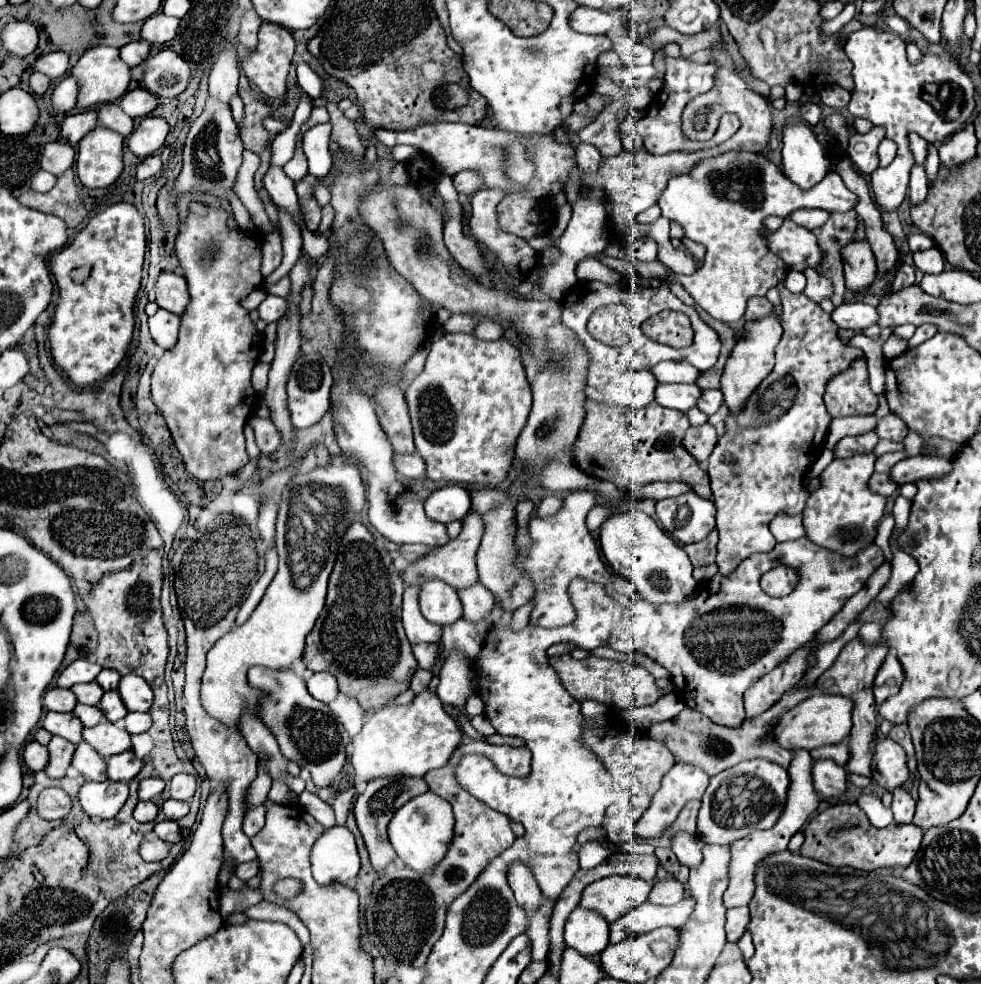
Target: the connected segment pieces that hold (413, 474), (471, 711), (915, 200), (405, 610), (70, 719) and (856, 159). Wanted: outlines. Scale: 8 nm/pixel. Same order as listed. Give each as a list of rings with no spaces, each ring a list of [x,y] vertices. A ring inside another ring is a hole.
[[[418,453],[396,455],[394,465],[396,465],[398,473],[408,477],[408,479],[420,479],[420,477],[424,477],[424,471],[426,471],[426,465]]]
[[[472,695],[472,697],[468,699],[468,703],[466,703],[466,713],[468,713],[470,717],[484,713],[484,705],[482,705],[482,699],[480,699],[478,695]]]
[[[914,165],[914,169],[912,169],[908,195],[910,195],[908,197],[910,199],[910,207],[920,205],[926,199],[926,195],[928,195],[928,177],[926,177],[924,167],[920,167],[920,165]]]
[[[406,587],[404,605],[402,605],[402,621],[412,645],[416,643],[438,643],[440,627],[434,623],[422,623],[422,613],[418,607],[418,587]]]
[[[50,711],[44,717],[42,727],[46,731],[50,731],[52,735],[60,735],[60,737],[68,739],[74,745],[82,741],[82,723],[72,713],[52,713]]]
[[[880,125],[872,127],[864,135],[852,133],[850,145],[848,145],[848,157],[860,173],[870,175],[878,167],[878,145],[884,139],[884,135],[886,135],[886,129],[882,129]]]

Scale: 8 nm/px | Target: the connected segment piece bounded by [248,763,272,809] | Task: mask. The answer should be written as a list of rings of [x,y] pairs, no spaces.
[[[260,763],[260,767],[258,767],[258,777],[256,777],[254,783],[250,785],[250,795],[248,795],[250,807],[248,807],[248,809],[254,809],[254,807],[258,807],[258,805],[262,805],[262,803],[266,801],[268,791],[270,791],[270,785],[272,785],[272,781],[270,781],[270,777],[266,775],[266,769],[264,769],[262,763]]]

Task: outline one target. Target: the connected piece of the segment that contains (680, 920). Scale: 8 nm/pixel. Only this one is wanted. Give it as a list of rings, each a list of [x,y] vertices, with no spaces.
[[[688,897],[676,905],[670,905],[670,907],[644,903],[636,909],[632,909],[622,919],[610,923],[610,943],[624,941],[626,937],[638,937],[642,933],[648,933],[648,931],[652,931],[656,927],[664,927],[664,925],[682,927],[688,921],[692,911],[694,911],[692,897]]]

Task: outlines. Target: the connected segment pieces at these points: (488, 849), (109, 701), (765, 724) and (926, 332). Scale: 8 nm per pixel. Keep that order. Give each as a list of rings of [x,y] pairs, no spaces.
[[[472,741],[468,745],[460,745],[450,763],[442,769],[434,769],[430,773],[426,773],[426,783],[430,787],[430,791],[434,791],[436,795],[440,795],[442,799],[450,801],[450,805],[454,807],[454,815],[456,815],[456,833],[454,833],[454,839],[452,839],[452,845],[446,853],[446,857],[440,861],[440,865],[436,867],[436,871],[432,875],[420,875],[420,873],[414,873],[412,869],[400,865],[400,863],[392,863],[382,879],[374,885],[374,891],[372,891],[372,899],[376,901],[374,909],[372,909],[372,915],[370,919],[366,921],[368,923],[368,933],[374,941],[374,945],[378,947],[378,951],[384,955],[384,957],[390,957],[392,961],[396,963],[404,963],[404,965],[410,965],[410,967],[424,967],[426,961],[428,961],[428,955],[434,947],[434,943],[440,939],[442,931],[444,931],[444,919],[446,919],[446,911],[450,907],[450,903],[460,897],[476,879],[478,879],[478,873],[482,873],[482,869],[486,869],[486,865],[498,857],[498,853],[506,851],[514,841],[516,841],[516,835],[510,827],[510,819],[494,809],[490,809],[486,803],[478,801],[476,797],[472,797],[466,789],[462,789],[462,785],[456,781],[454,777],[454,769],[458,767],[460,759],[464,755],[470,755],[470,753],[482,753],[486,755],[498,771],[502,771],[503,774],[516,777],[526,778],[531,771],[532,754],[528,751],[526,746],[516,749],[516,747],[506,747],[506,745],[490,745],[490,743],[482,743],[482,741]]]
[[[106,691],[106,693],[102,695],[98,707],[100,707],[100,711],[108,717],[108,721],[112,721],[112,723],[116,723],[118,719],[122,719],[122,717],[128,713],[126,707],[122,705],[122,699],[120,699],[118,691]]]
[[[816,685],[812,687],[802,687],[798,691],[786,693],[782,697],[782,701],[778,701],[772,709],[768,709],[766,713],[758,715],[754,721],[744,721],[744,725],[740,729],[726,729],[722,725],[716,725],[712,721],[708,721],[704,715],[700,715],[698,711],[692,709],[682,709],[682,713],[678,713],[678,717],[670,719],[670,721],[662,721],[656,723],[648,729],[648,735],[656,741],[662,741],[678,761],[686,763],[686,765],[694,765],[700,767],[704,773],[708,773],[710,777],[734,767],[738,761],[744,759],[752,759],[752,757],[764,757],[768,761],[774,761],[782,767],[790,765],[790,751],[782,749],[780,745],[774,745],[774,741],[762,741],[762,737],[766,737],[766,733],[770,733],[770,729],[774,729],[774,723],[780,721],[782,713],[790,711],[792,707],[796,707],[798,703],[802,703],[804,699],[808,699],[814,693]]]
[[[920,325],[918,329],[916,329],[916,333],[912,335],[912,339],[910,339],[910,343],[908,343],[908,347],[916,347],[916,345],[920,345],[920,343],[924,343],[926,339],[930,339],[930,337],[934,337],[936,335],[936,327],[934,325]]]

